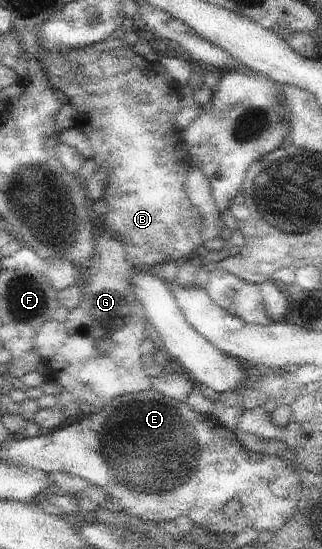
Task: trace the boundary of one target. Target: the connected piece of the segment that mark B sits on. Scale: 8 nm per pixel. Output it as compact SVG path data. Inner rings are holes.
M113 37L108 38L99 44L86 46L85 48L71 49L66 53L50 53L44 51L41 54L41 58L38 58L43 65L43 68L50 76L50 83L64 92L67 95L68 102L75 108L77 114L77 126L89 137L91 146L94 148L94 158L97 166L105 165L110 172L111 184L107 187L103 199L109 204L109 212L104 215L105 228L111 233L117 232L119 236L125 236L129 238L129 242L135 246L137 252L133 254L126 254L127 260L132 263L134 268L141 270L149 269L150 266L155 266L159 262L167 262L167 258L171 256L173 260L183 259L187 260L191 256L195 255L197 248L202 246L201 229L202 229L202 216L199 209L193 206L190 201L189 195L185 192L185 174L192 166L192 158L187 154L185 148L183 148L183 142L181 142L182 132L177 128L176 116L180 109L180 83L173 78L173 75L165 69L165 66L161 65L157 61L147 61L145 57L139 55L137 52L133 52L133 48L124 39L115 39Z

